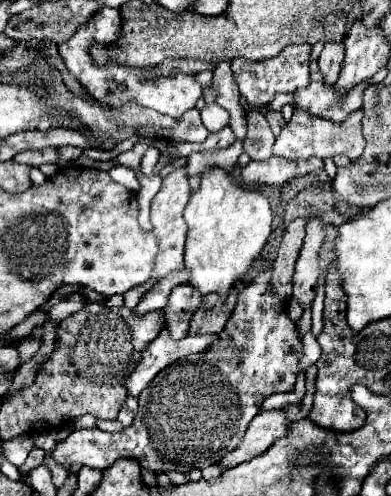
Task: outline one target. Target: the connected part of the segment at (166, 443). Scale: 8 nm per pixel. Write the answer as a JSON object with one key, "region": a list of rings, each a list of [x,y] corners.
{"region":[[[262,271],[250,285],[240,289],[236,307],[216,343],[212,343],[208,351],[188,355],[172,363],[170,367],[160,371],[156,379],[152,379],[152,383],[140,393],[142,405],[130,427],[124,427],[118,433],[106,433],[96,427],[72,431],[66,441],[56,445],[52,457],[60,465],[68,461],[70,465],[80,463],[94,469],[108,469],[116,459],[136,459],[144,469],[150,469],[154,473],[178,471],[190,475],[202,471],[242,441],[248,423],[254,419],[254,415],[260,413],[262,401],[266,397],[294,389],[300,357],[302,341],[298,339],[296,323],[286,315],[286,305],[282,305],[272,295],[270,271]]]}

